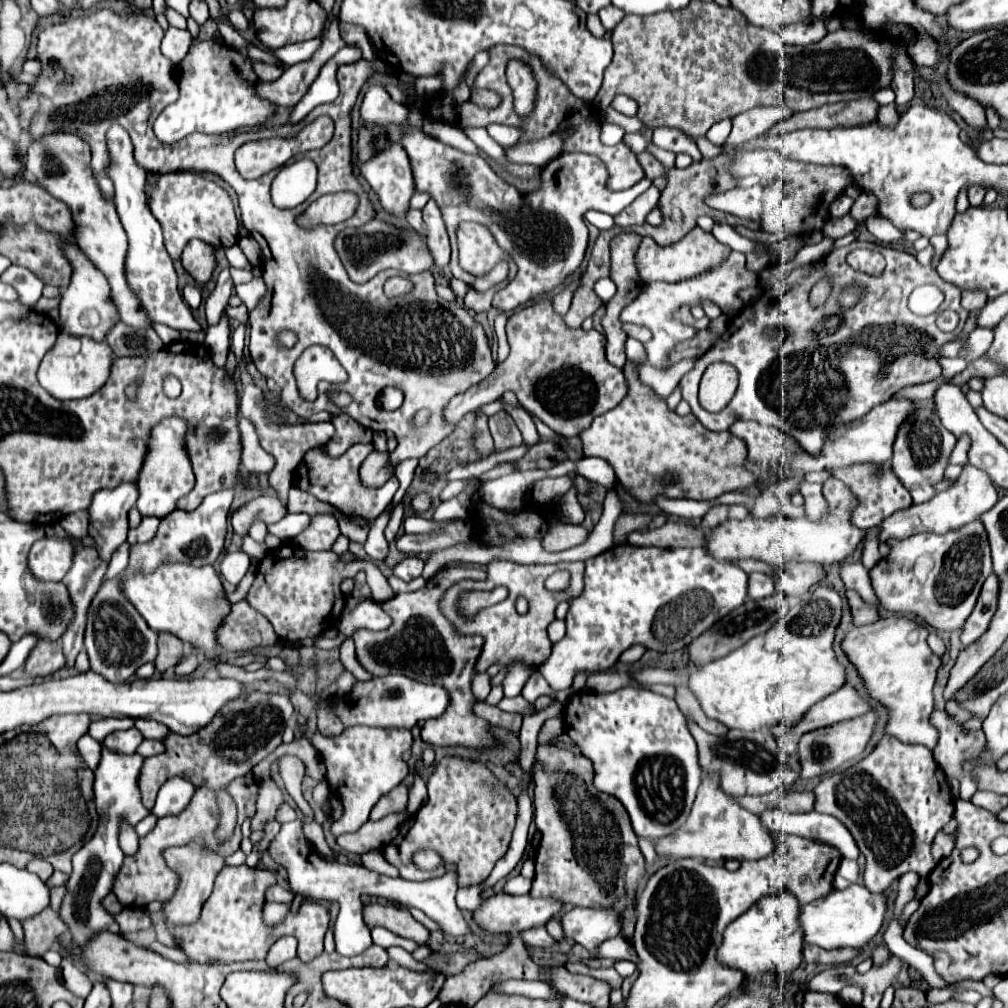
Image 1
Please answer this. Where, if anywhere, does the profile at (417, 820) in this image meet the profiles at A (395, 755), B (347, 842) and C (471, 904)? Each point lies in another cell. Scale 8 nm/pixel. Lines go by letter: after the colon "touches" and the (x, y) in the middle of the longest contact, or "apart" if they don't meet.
A: apart
B: touches (398, 834)
C: touches (469, 886)

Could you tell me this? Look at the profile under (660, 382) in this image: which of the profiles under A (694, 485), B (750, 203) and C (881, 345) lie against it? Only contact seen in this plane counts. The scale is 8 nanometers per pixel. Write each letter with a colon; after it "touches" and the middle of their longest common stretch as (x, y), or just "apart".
A: touches (648, 384)
B: apart
C: touches (689, 371)

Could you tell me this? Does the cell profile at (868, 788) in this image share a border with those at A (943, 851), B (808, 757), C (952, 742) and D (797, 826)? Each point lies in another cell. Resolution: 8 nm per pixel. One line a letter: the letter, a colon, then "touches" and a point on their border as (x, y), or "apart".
A: touches (931, 847)
B: touches (830, 773)
C: touches (938, 764)
D: touches (845, 826)

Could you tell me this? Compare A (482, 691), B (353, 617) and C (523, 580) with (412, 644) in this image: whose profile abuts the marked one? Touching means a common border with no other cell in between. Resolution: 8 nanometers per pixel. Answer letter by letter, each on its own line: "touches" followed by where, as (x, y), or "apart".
A: touches (473, 688)
B: touches (374, 630)
C: touches (466, 635)

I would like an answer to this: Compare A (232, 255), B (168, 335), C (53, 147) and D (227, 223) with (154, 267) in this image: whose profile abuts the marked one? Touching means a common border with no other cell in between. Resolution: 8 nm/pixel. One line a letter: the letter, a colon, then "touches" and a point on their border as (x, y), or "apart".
A: apart
B: touches (166, 325)
C: touches (125, 263)
D: touches (159, 223)

